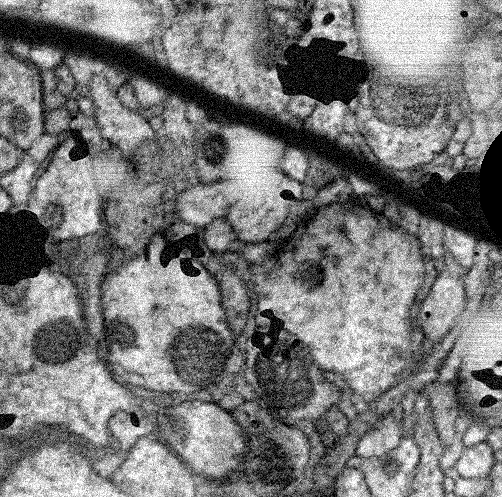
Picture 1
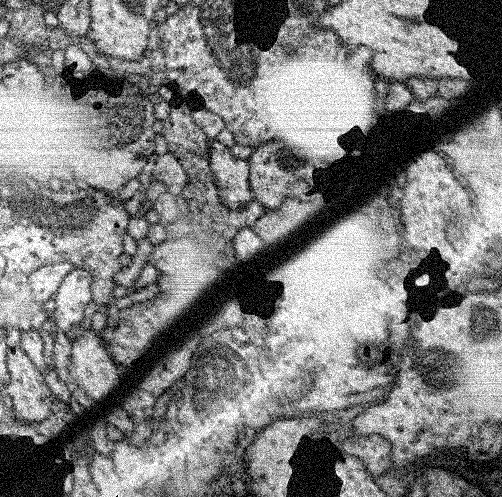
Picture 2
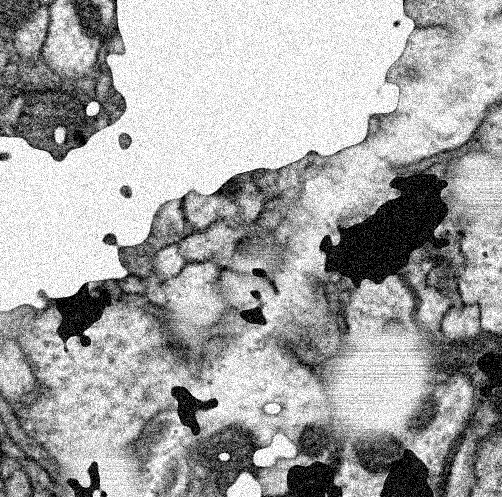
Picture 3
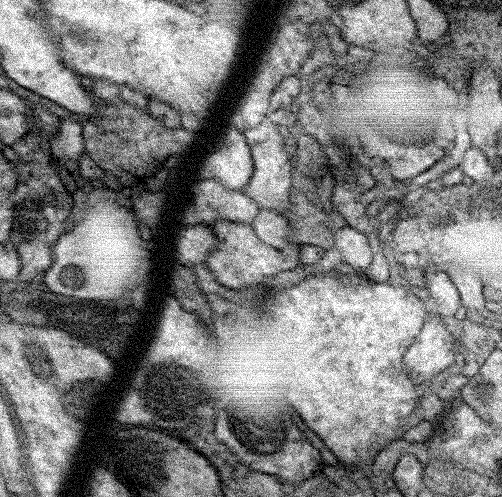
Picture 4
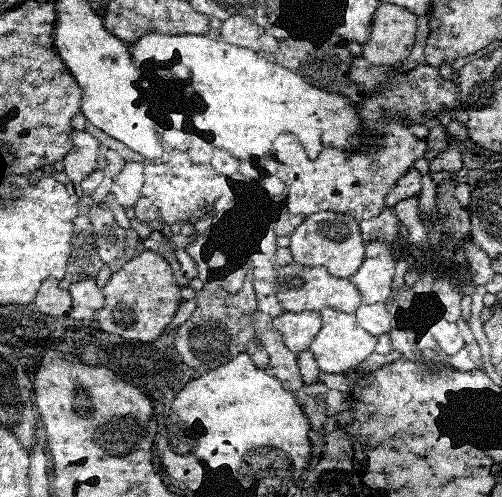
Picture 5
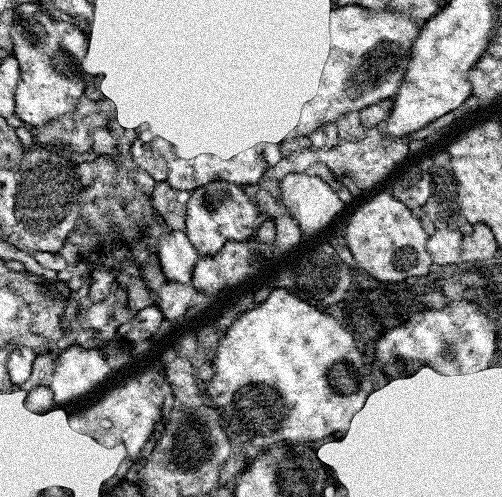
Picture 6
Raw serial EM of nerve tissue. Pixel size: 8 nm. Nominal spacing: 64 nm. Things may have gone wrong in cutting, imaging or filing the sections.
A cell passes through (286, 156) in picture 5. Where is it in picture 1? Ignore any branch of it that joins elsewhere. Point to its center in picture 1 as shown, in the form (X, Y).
(232, 64)

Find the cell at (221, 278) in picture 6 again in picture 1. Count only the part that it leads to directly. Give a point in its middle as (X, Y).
(222, 151)

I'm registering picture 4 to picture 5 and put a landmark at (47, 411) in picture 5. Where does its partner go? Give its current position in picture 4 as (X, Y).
(7, 379)

